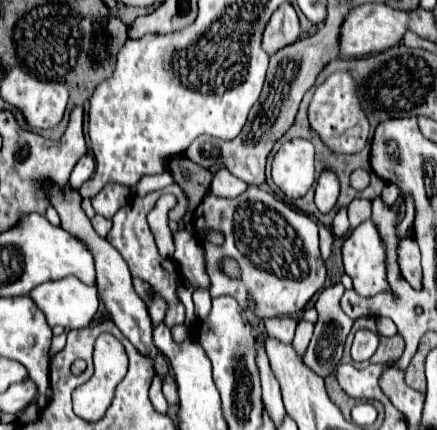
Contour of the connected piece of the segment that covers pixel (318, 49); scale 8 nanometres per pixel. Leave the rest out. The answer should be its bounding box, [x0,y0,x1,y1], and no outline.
[187,32,339,186]

